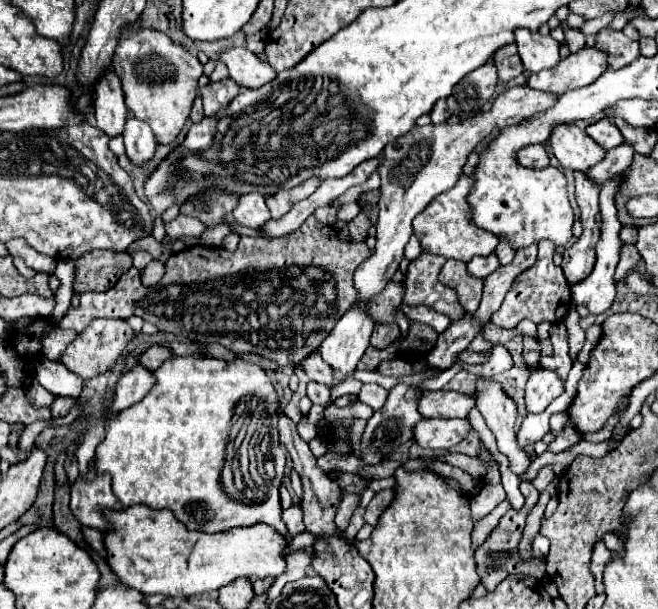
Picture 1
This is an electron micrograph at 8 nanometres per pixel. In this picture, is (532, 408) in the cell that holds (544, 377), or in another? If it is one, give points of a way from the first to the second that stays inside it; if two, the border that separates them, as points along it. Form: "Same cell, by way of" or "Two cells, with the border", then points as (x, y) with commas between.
Same cell, by way of (541, 403)

